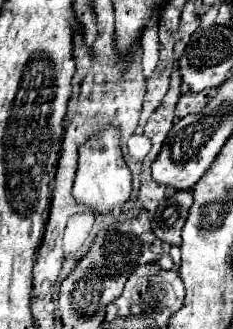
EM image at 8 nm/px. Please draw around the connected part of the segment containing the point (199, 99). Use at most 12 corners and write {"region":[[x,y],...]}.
{"region":[[214,89],[184,93],[176,105],[176,117],[196,115],[214,97]]}

